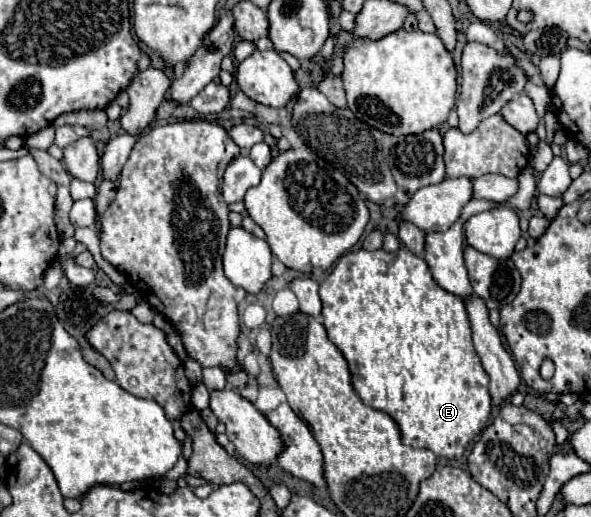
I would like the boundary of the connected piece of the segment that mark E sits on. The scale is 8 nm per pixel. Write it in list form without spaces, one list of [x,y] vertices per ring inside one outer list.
[[[399,247],[395,253],[387,253],[383,249],[377,251],[353,251],[353,253],[345,253],[335,265],[333,271],[329,273],[329,277],[321,283],[319,287],[319,297],[323,301],[323,325],[327,329],[327,337],[333,345],[337,345],[337,349],[343,353],[343,357],[349,363],[349,371],[351,371],[351,385],[355,389],[355,393],[363,399],[365,405],[385,411],[387,415],[391,415],[395,419],[395,423],[399,425],[401,431],[401,441],[409,447],[425,447],[429,451],[433,451],[437,457],[447,457],[447,459],[459,459],[465,449],[469,447],[469,443],[485,429],[489,415],[491,415],[491,395],[489,395],[489,377],[481,365],[481,359],[473,347],[471,341],[471,325],[467,319],[467,311],[465,305],[459,297],[447,293],[445,289],[441,289],[435,279],[431,277],[431,271],[425,263],[423,257],[413,255],[407,247]]]

